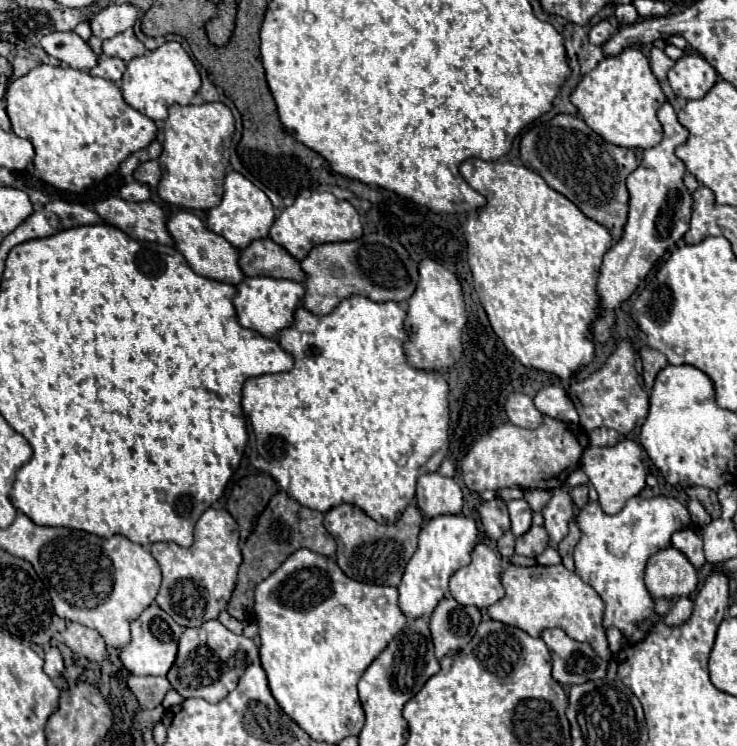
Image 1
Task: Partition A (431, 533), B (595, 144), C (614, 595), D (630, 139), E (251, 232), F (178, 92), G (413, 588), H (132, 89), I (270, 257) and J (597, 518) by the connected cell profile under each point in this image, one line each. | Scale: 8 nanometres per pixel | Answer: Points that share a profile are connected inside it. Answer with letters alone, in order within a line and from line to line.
A G
B
C J
D
E
F H
I

